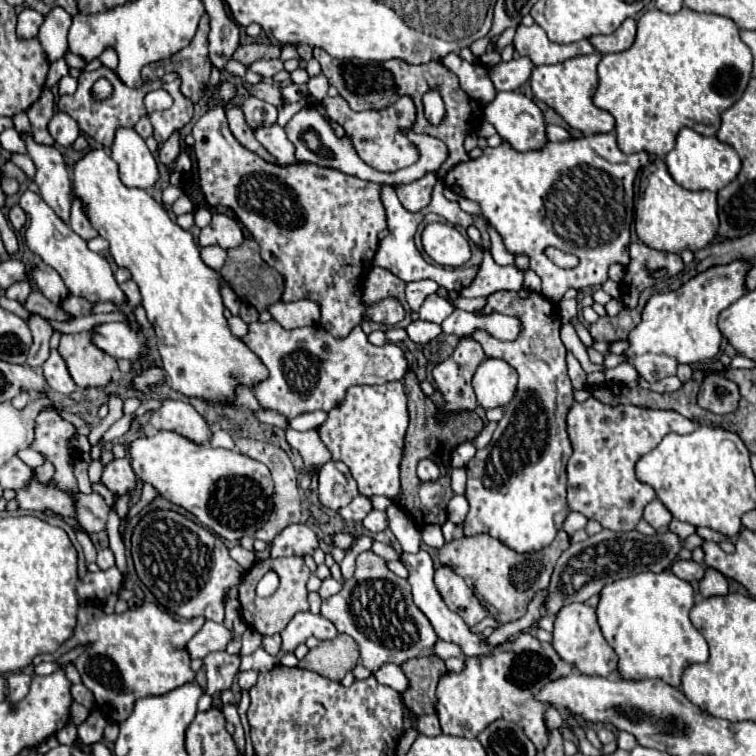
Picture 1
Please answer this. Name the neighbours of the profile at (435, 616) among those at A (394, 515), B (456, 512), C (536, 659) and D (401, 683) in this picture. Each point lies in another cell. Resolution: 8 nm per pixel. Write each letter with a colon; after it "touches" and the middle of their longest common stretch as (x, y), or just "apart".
A: touches (412, 552)
B: apart
C: touches (480, 654)
D: apart

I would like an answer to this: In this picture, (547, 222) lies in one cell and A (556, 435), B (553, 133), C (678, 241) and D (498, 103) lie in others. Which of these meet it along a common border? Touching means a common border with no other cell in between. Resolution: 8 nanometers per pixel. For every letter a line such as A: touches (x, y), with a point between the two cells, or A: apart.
A: touches (548, 298)
B: touches (561, 141)
C: touches (633, 211)
D: touches (527, 150)

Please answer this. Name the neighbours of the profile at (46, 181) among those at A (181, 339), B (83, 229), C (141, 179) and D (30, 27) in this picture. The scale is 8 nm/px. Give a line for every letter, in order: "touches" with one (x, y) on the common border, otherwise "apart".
A: touches (71, 190)
B: touches (69, 210)
C: apart
D: apart

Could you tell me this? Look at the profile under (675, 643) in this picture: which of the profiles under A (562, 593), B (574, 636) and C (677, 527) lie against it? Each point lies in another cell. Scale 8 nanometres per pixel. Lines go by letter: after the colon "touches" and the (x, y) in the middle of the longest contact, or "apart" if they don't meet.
A: touches (631, 576)
B: touches (606, 641)
C: apart

